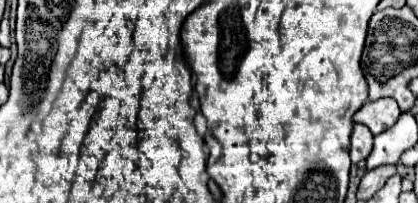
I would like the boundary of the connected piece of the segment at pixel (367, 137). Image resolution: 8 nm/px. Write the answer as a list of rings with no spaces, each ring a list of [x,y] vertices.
[[[354,124],[354,132],[352,132],[352,146],[350,146],[350,156],[352,156],[352,164],[358,164],[360,160],[366,160],[368,154],[372,152],[372,132],[366,126]]]

